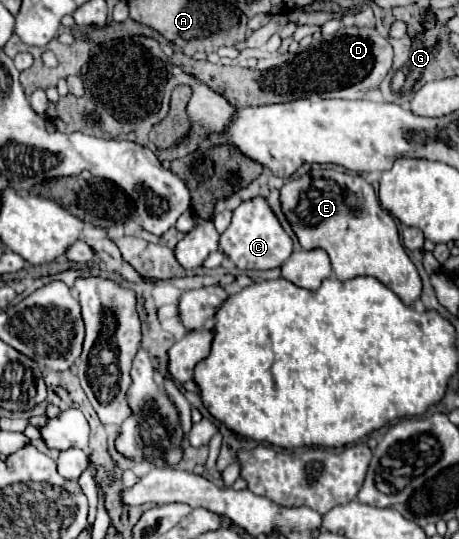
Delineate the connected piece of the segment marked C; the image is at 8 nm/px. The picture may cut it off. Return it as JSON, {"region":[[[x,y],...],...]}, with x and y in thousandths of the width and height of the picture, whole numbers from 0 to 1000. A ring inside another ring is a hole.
{"region":[[[551,365],[529,373],[512,391],[503,417],[481,436],[481,466],[521,495],[521,499],[599,499],[612,495],[638,469],[638,443],[621,432],[617,417],[603,410],[577,365]]]}

